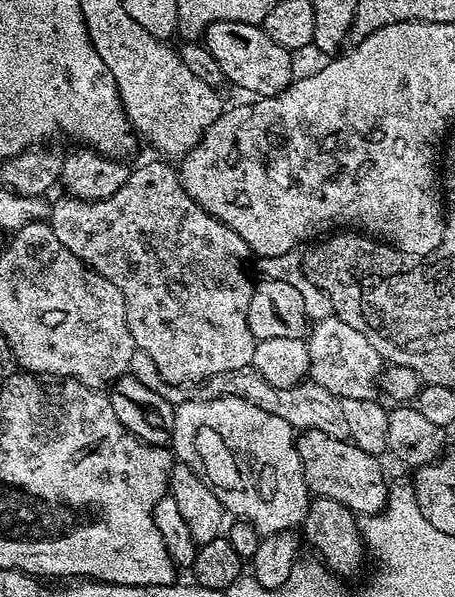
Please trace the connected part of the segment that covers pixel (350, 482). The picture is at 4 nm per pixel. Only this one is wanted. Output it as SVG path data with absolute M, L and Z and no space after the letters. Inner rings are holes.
M319 429L302 431L296 440L303 477L314 496L339 501L361 517L375 515L385 508L390 484L385 483L382 460L378 456L359 449L348 438L336 439L327 433L319 433Z

